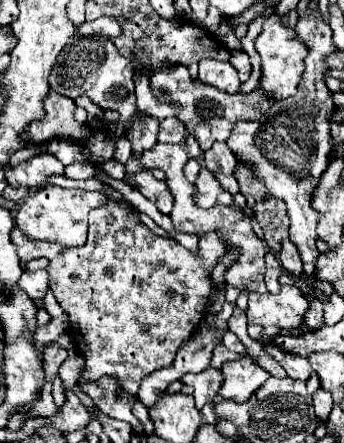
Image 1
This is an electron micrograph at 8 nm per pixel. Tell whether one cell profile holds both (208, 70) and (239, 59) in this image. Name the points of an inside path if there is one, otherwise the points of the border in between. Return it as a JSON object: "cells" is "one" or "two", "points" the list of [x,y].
{"cells":"two","points":[[229,60],[229,63],[231,63],[231,65],[233,65],[233,67],[235,67],[235,69],[238,71],[239,79],[242,82]]}

